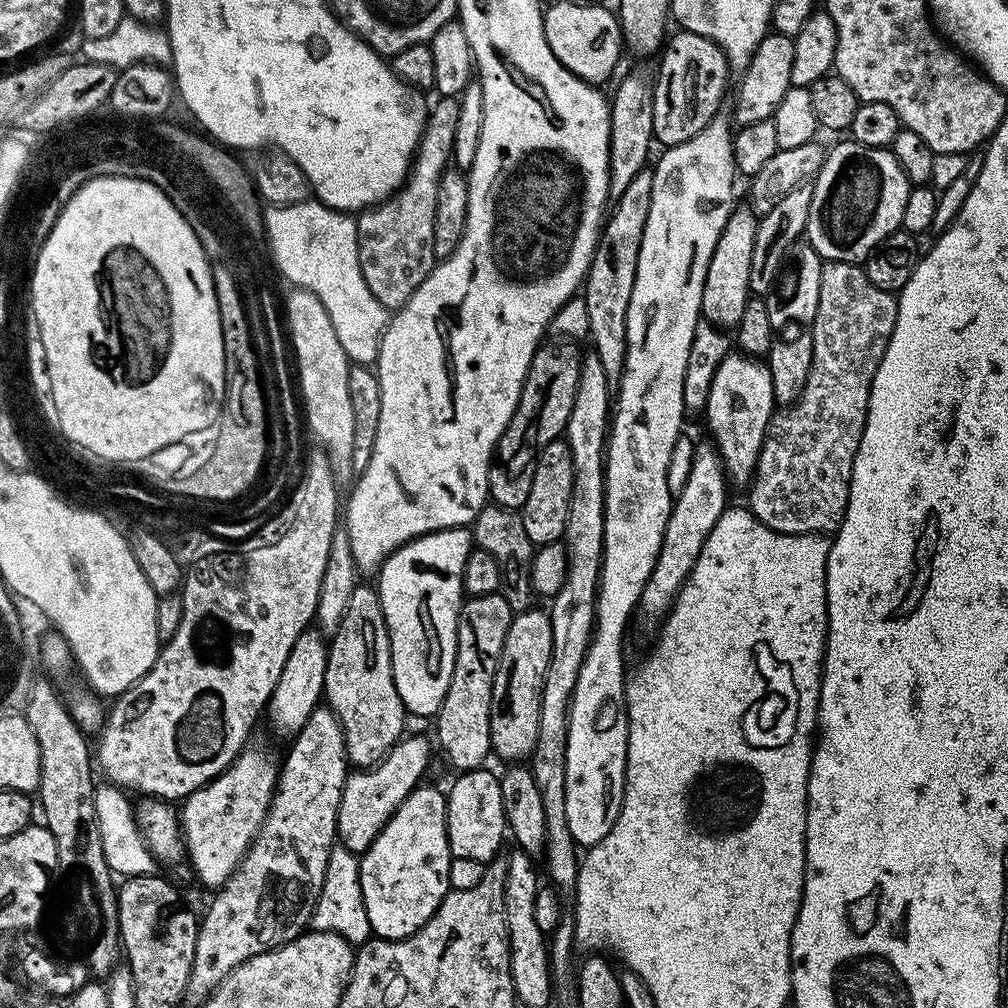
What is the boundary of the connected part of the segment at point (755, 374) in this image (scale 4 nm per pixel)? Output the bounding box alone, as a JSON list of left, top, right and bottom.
[706,354,776,485]

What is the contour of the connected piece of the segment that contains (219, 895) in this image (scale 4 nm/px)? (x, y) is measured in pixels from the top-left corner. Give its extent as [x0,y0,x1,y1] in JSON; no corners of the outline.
[184,704,350,1005]

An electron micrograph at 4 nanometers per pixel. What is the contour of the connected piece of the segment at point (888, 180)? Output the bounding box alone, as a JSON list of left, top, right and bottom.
[806,138,910,264]

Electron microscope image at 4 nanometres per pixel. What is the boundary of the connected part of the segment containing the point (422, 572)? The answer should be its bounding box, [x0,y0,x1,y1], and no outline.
[378,527,474,717]

